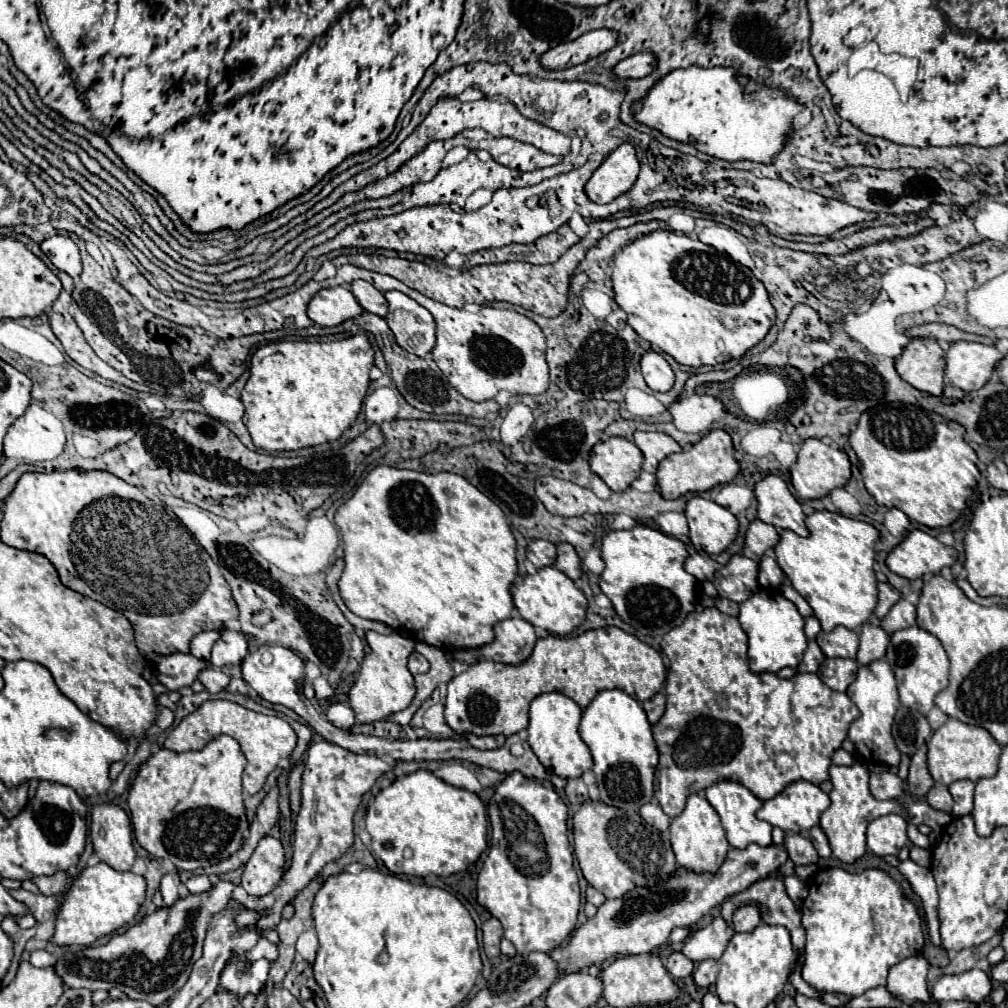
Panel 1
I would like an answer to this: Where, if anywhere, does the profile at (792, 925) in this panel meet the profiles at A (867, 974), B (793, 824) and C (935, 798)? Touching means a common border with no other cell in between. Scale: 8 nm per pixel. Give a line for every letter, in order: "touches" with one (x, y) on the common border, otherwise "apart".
A: touches (803, 928)
B: apart
C: apart

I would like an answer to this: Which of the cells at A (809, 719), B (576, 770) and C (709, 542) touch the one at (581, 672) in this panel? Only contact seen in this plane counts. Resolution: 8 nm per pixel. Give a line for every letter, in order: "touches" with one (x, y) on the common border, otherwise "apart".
A: touches (666, 669)
B: touches (550, 692)
C: apart

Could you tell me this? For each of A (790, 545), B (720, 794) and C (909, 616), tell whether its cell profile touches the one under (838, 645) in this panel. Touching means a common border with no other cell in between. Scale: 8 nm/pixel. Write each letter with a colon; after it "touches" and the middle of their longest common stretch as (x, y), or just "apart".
A: touches (841, 626)
B: apart
C: apart

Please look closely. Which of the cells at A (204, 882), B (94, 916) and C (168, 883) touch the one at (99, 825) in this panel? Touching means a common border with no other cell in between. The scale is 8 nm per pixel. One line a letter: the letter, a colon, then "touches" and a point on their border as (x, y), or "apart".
A: apart
B: touches (113, 867)
C: apart

